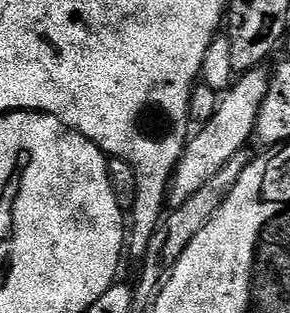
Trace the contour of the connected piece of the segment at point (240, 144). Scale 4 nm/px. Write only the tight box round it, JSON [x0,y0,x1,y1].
[169,68,271,206]

